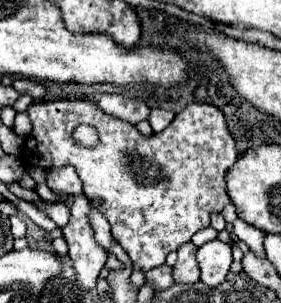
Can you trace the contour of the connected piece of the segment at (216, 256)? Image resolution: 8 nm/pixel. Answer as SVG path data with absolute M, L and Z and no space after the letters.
M211 240L197 250L197 262L201 268L201 282L207 286L219 286L231 266L231 244Z

